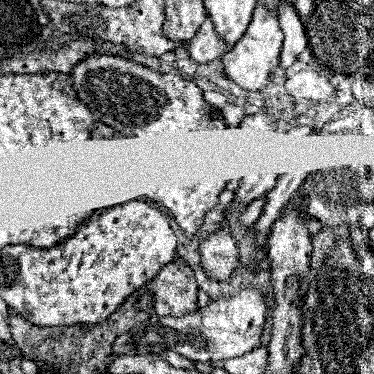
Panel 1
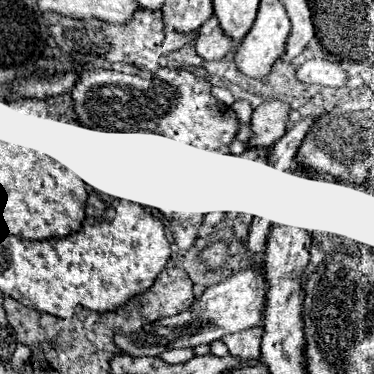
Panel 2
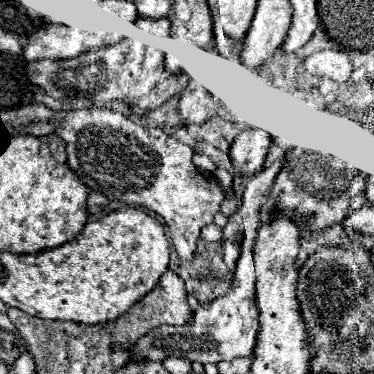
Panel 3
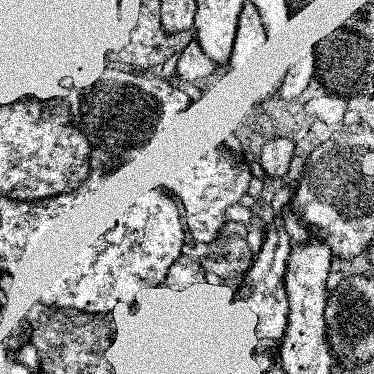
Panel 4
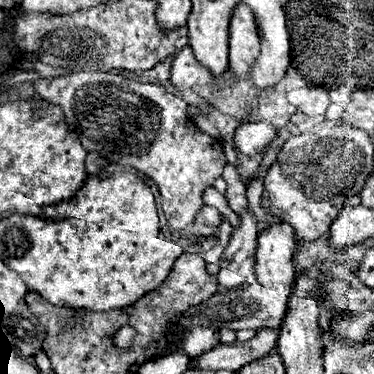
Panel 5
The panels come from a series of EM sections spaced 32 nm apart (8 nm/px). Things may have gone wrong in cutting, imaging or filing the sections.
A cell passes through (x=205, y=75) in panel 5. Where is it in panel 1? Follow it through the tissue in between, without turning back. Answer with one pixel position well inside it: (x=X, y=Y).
(x=206, y=48)

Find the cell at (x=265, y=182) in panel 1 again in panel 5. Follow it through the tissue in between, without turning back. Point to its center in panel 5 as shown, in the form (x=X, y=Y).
(x=251, y=139)

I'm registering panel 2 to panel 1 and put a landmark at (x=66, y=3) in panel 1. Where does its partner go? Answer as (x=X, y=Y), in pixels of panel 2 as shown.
(x=68, y=18)

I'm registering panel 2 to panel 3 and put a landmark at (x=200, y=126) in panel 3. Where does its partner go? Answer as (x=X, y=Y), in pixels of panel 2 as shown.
(x=218, y=64)

